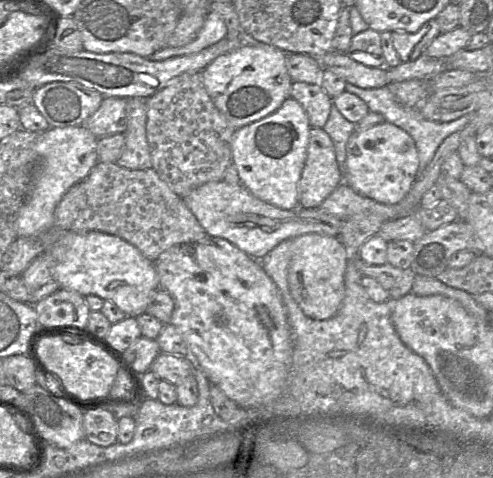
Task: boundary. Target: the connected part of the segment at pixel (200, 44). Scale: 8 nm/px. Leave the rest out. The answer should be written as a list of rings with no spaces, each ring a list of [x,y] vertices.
[[[209,11],[205,22],[198,35],[188,44],[181,47],[166,47],[156,51],[148,58],[152,61],[163,61],[168,58],[197,53],[226,38],[227,27],[221,15],[215,11]]]

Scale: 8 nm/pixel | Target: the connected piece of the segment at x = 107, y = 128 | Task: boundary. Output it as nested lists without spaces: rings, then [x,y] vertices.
[[[104,97],[99,108],[82,124],[98,139],[124,133],[128,124],[126,99]]]

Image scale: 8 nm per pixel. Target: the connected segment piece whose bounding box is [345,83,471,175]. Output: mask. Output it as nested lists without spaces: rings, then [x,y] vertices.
[[[346,83],[345,91],[356,95],[363,100],[370,112],[383,115],[385,122],[398,126],[413,138],[419,158],[418,175],[429,165],[444,139],[454,132],[463,129],[471,120],[471,115],[463,115],[450,122],[434,122],[427,120],[416,107],[407,107],[399,103],[396,97],[389,90],[388,86],[381,88],[361,88]]]

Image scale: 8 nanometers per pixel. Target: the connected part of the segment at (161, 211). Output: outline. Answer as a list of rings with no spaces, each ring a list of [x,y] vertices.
[[[98,162],[82,181],[86,182],[87,206],[80,211],[70,231],[75,233],[99,231],[117,236],[135,246],[153,262],[169,248],[199,242],[207,235],[184,200],[159,177],[153,168],[131,170],[113,162]]]

